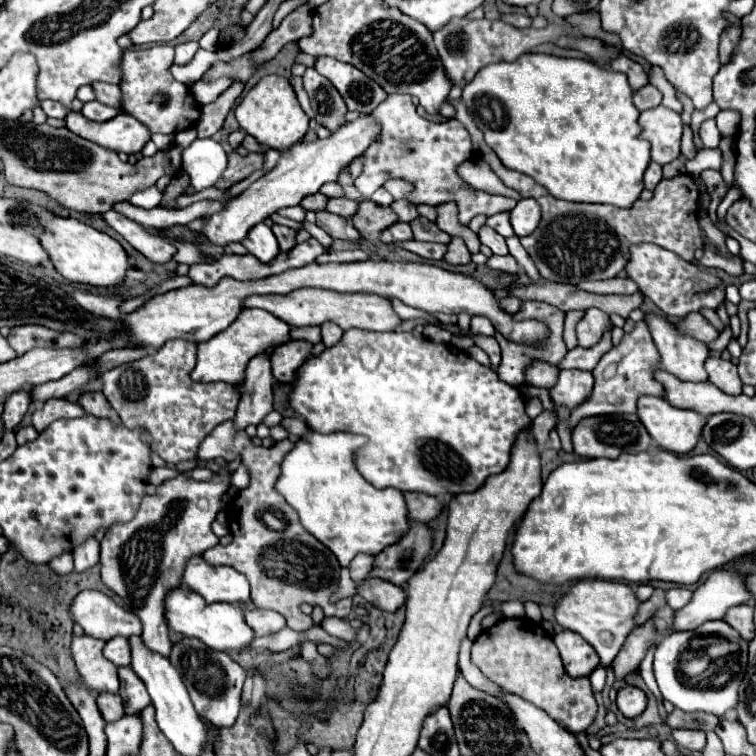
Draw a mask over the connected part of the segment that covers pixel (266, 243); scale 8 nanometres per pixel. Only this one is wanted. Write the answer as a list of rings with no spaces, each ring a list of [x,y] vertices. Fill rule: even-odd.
[[[258,224],[258,228],[254,228],[254,232],[250,232],[250,236],[246,236],[246,240],[242,240],[242,246],[264,264],[274,260],[280,252],[278,240],[276,240],[272,228],[266,224]]]

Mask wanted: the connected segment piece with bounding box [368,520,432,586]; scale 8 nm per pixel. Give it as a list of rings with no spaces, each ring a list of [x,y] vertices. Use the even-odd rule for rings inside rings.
[[[412,520],[410,526],[410,532],[402,540],[398,540],[390,548],[384,548],[374,558],[374,568],[368,578],[388,580],[400,586],[422,568],[432,546],[432,536],[426,524]]]

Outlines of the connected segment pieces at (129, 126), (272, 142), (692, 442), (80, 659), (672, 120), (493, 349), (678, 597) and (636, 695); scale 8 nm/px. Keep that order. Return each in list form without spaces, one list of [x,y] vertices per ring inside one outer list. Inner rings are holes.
[[[68,112],[66,128],[82,138],[102,144],[104,148],[126,154],[140,152],[152,136],[152,132],[142,122],[134,120],[134,116],[128,116],[124,112],[118,118],[108,120],[108,124],[90,122],[80,112]]]
[[[276,74],[264,76],[242,98],[242,102],[236,108],[236,120],[238,120],[240,128],[246,134],[254,136],[262,146],[274,148],[280,152],[294,146],[296,142],[300,142],[304,138],[304,134],[308,132],[308,122],[310,122],[306,112],[300,108],[296,92],[290,86],[290,82],[284,76],[276,76]]]
[[[640,396],[638,416],[648,434],[668,452],[688,454],[694,450],[706,426],[706,416],[694,410],[682,410],[672,406],[664,398]]]
[[[92,636],[72,638],[72,660],[84,682],[98,692],[118,692],[118,668],[104,658],[102,648],[106,642]]]
[[[656,106],[640,114],[642,138],[652,144],[652,160],[658,164],[670,164],[680,156],[682,138],[682,118],[666,106]]]
[[[472,336],[472,340],[476,342],[476,346],[480,346],[488,356],[490,356],[490,362],[492,362],[492,370],[496,370],[496,366],[500,364],[502,356],[500,356],[500,346],[496,342],[496,338],[490,338],[490,336]]]
[[[680,586],[672,588],[672,590],[666,592],[666,604],[672,610],[678,610],[678,608],[682,608],[682,606],[686,606],[690,602],[690,596],[692,596],[692,592],[686,590],[686,588],[680,588]]]
[[[624,686],[618,690],[618,698],[616,698],[616,706],[618,710],[626,716],[626,718],[636,718],[644,712],[646,708],[646,694],[640,688],[634,686]]]

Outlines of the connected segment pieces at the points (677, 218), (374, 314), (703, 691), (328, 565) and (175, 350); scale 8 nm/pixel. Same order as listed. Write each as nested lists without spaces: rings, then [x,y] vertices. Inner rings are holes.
[[[450,100],[456,110],[456,120],[464,124],[464,128],[472,136],[474,150],[482,154],[482,160],[490,164],[490,168],[498,174],[498,178],[518,190],[522,196],[532,196],[542,208],[540,226],[522,240],[522,246],[530,252],[544,280],[578,284],[584,280],[606,280],[618,276],[630,260],[630,246],[634,244],[656,244],[674,254],[678,254],[686,262],[694,262],[694,252],[704,248],[704,240],[698,226],[698,210],[700,210],[700,190],[692,182],[688,174],[682,174],[672,180],[662,180],[654,190],[654,198],[644,202],[638,200],[634,208],[614,208],[610,204],[576,204],[566,200],[556,200],[544,186],[536,184],[530,176],[520,174],[516,170],[508,170],[500,164],[498,156],[492,152],[488,144],[484,144],[482,130],[476,128],[472,116],[468,114],[462,100]]]
[[[302,288],[294,290],[290,294],[266,294],[266,296],[248,296],[244,300],[242,308],[262,308],[290,326],[322,326],[324,322],[334,322],[342,330],[358,328],[368,332],[392,332],[402,320],[394,314],[392,304],[374,294],[362,294],[362,292],[332,292],[332,290],[320,290],[320,288]]]
[[[714,620],[690,632],[672,632],[664,640],[660,640],[654,656],[654,676],[664,700],[672,702],[676,708],[684,712],[696,712],[696,710],[712,712],[722,718],[738,702],[738,684],[742,682],[742,676],[746,672],[746,660],[748,660],[748,642],[742,640],[742,636],[724,620]],[[688,650],[710,656],[710,666],[704,674],[700,674],[700,682],[696,686],[684,684],[678,676],[680,658]]]
[[[240,432],[240,456],[242,464],[250,470],[250,486],[242,490],[226,510],[232,542],[228,546],[214,546],[206,550],[204,558],[210,564],[226,564],[242,572],[250,582],[250,598],[256,608],[274,610],[286,618],[288,628],[304,632],[312,626],[312,618],[300,612],[300,604],[308,602],[312,606],[320,606],[326,616],[348,618],[352,598],[336,604],[330,602],[330,594],[338,588],[340,564],[322,542],[302,528],[294,508],[274,488],[280,476],[280,464],[292,448],[294,440],[276,442],[270,448],[254,446],[250,436]],[[262,520],[274,520],[274,530]]]
[[[168,340],[160,350],[120,364],[102,374],[104,396],[130,430],[146,430],[144,442],[168,464],[174,466],[198,456],[200,442],[222,422],[232,420],[242,390],[226,382],[202,384],[190,378],[196,366],[196,344],[188,340]]]

